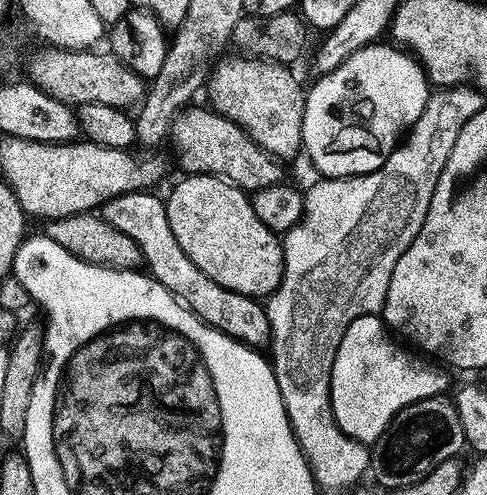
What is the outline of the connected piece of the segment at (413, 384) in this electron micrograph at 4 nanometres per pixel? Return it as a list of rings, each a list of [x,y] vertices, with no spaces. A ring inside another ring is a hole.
[[[379,316],[357,318],[345,338],[341,338],[341,350],[337,350],[337,362],[333,362],[331,405],[335,421],[346,436],[360,444],[374,445],[386,434],[397,414],[409,406],[438,400],[452,391],[451,380],[441,369],[426,364],[431,362],[418,355],[410,356],[395,345],[394,339],[396,337]]]

